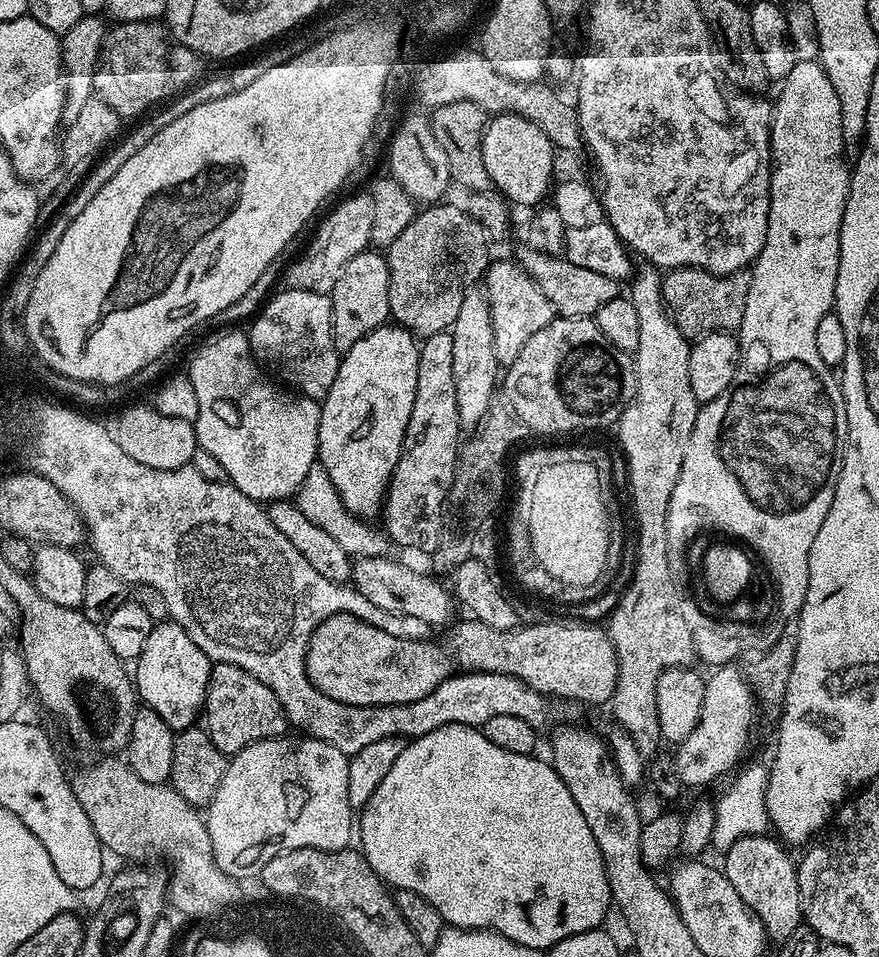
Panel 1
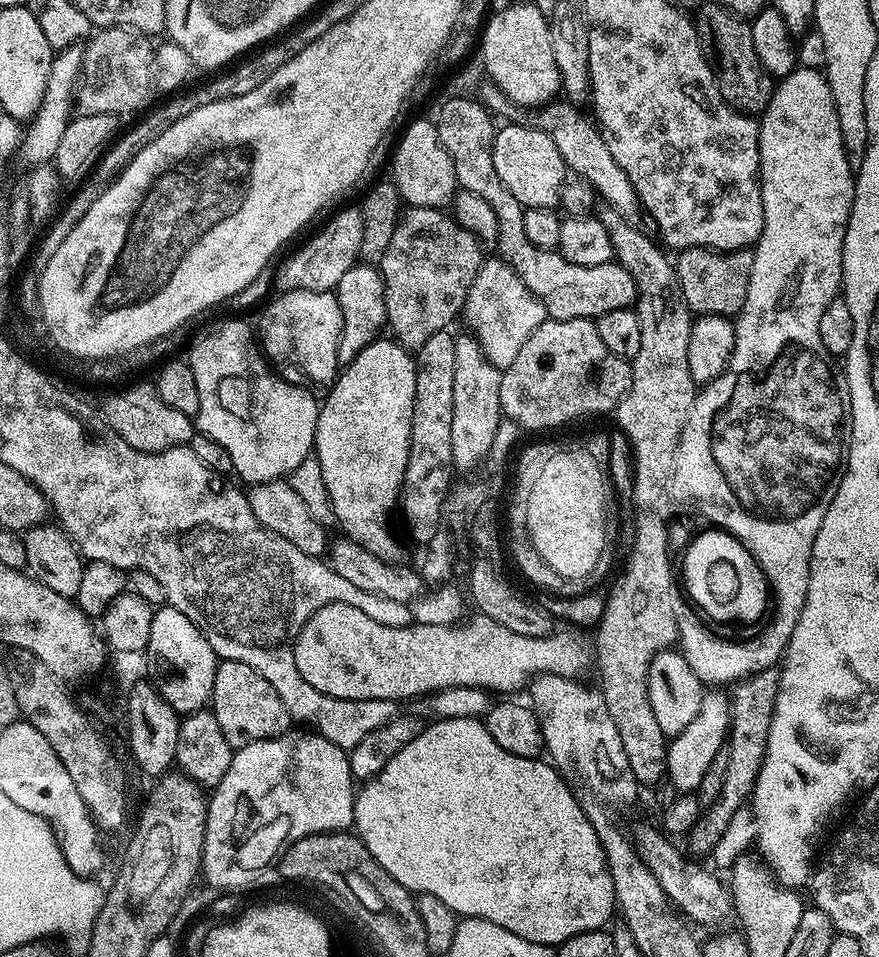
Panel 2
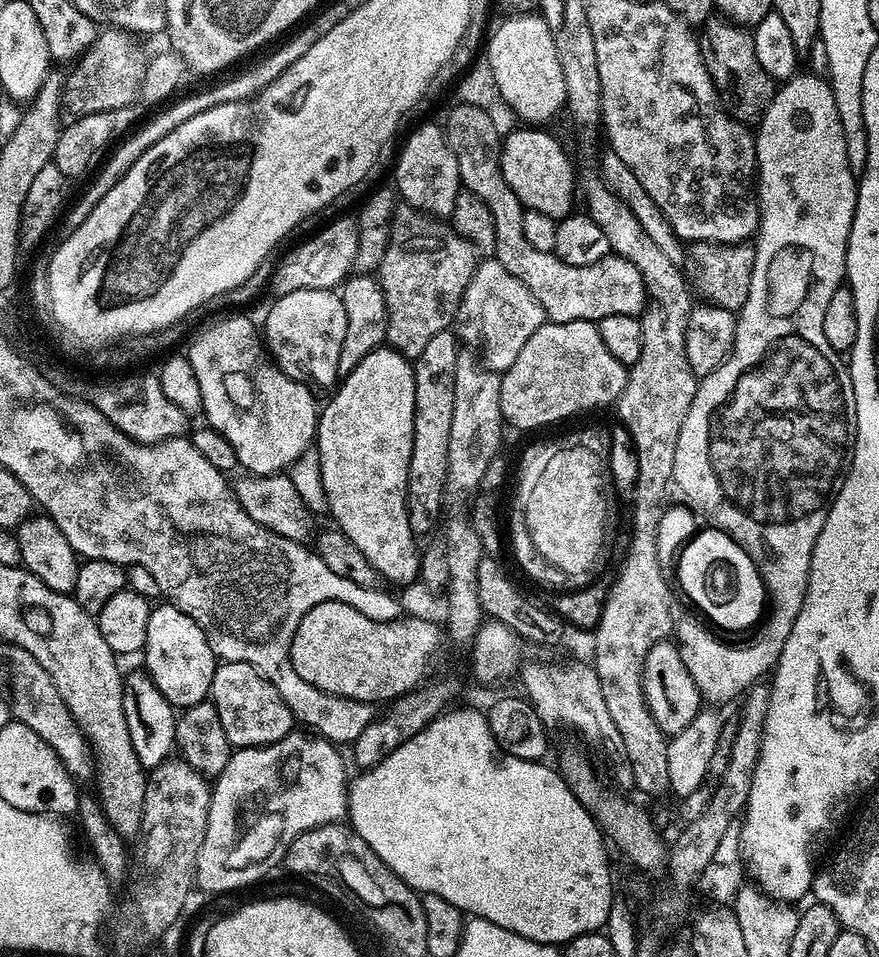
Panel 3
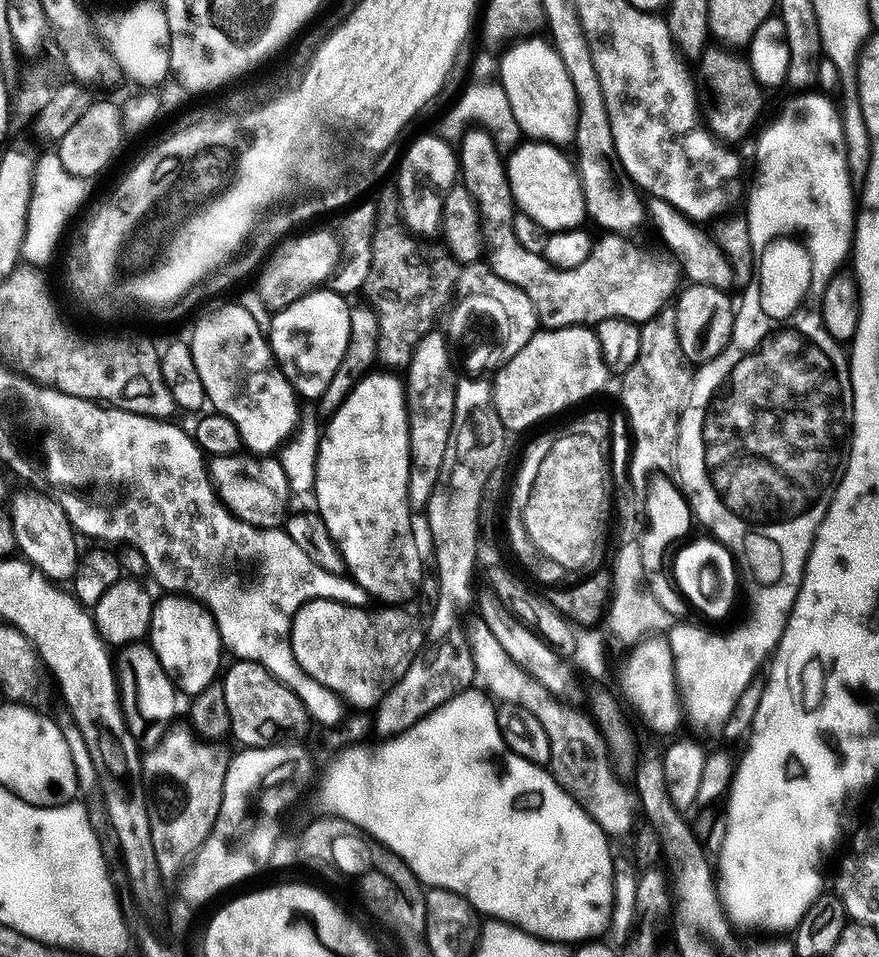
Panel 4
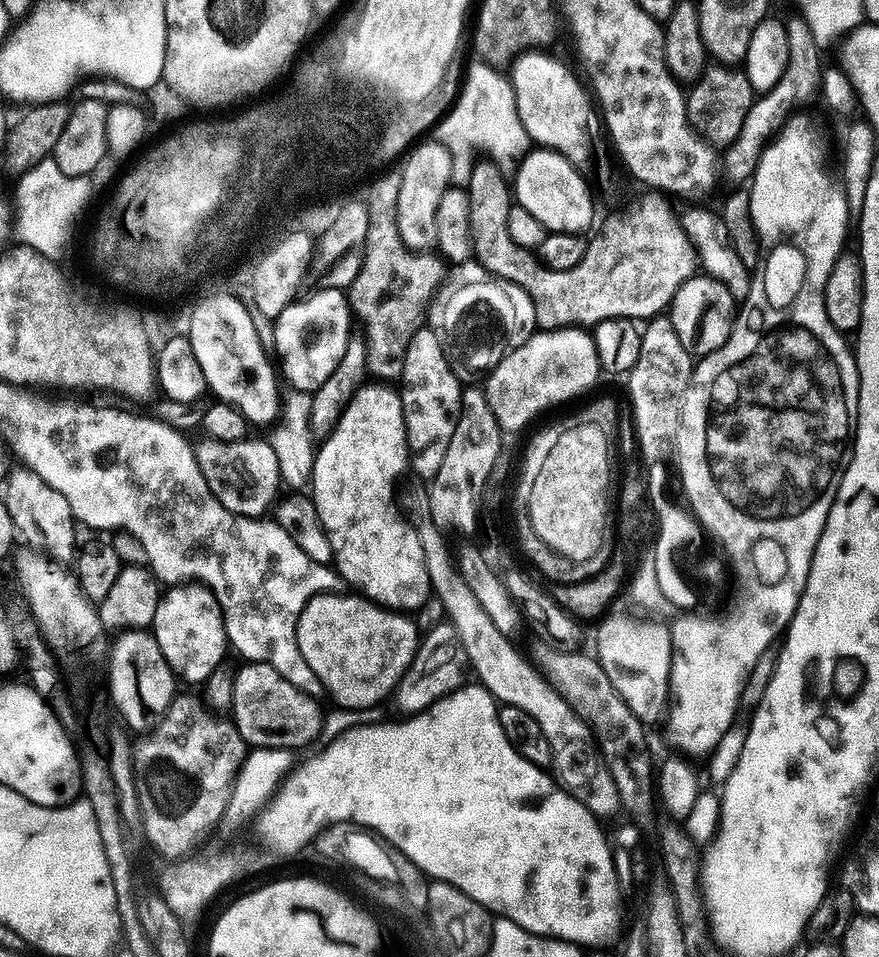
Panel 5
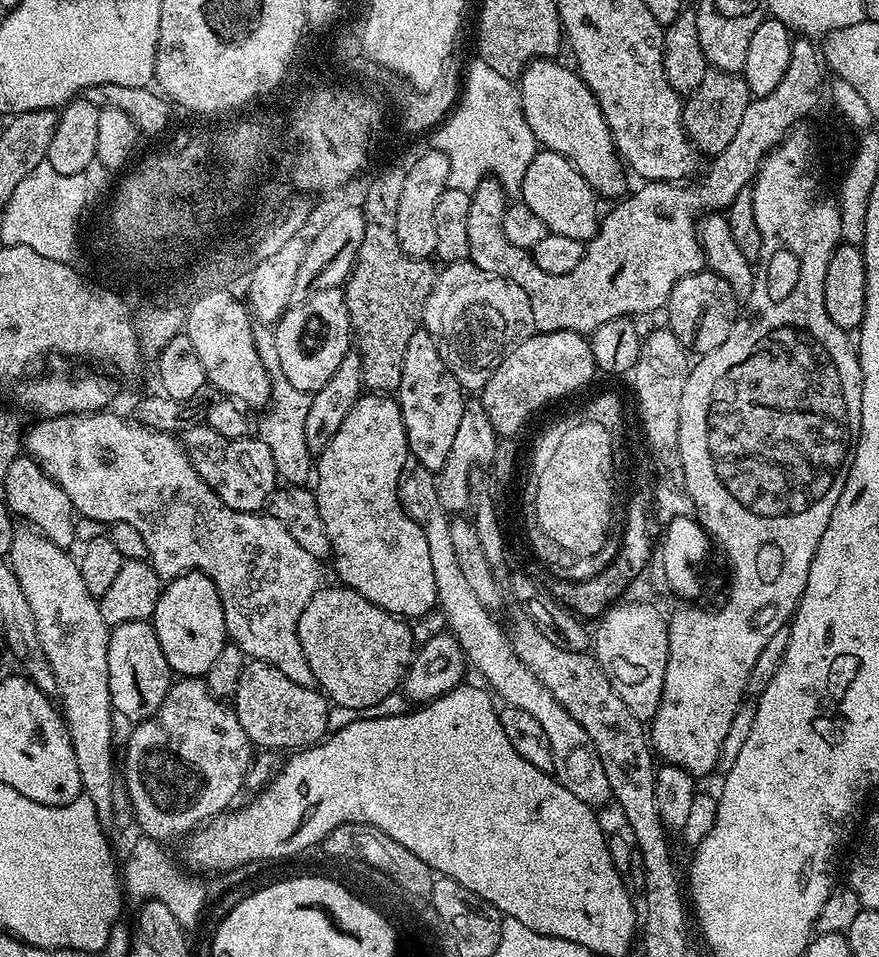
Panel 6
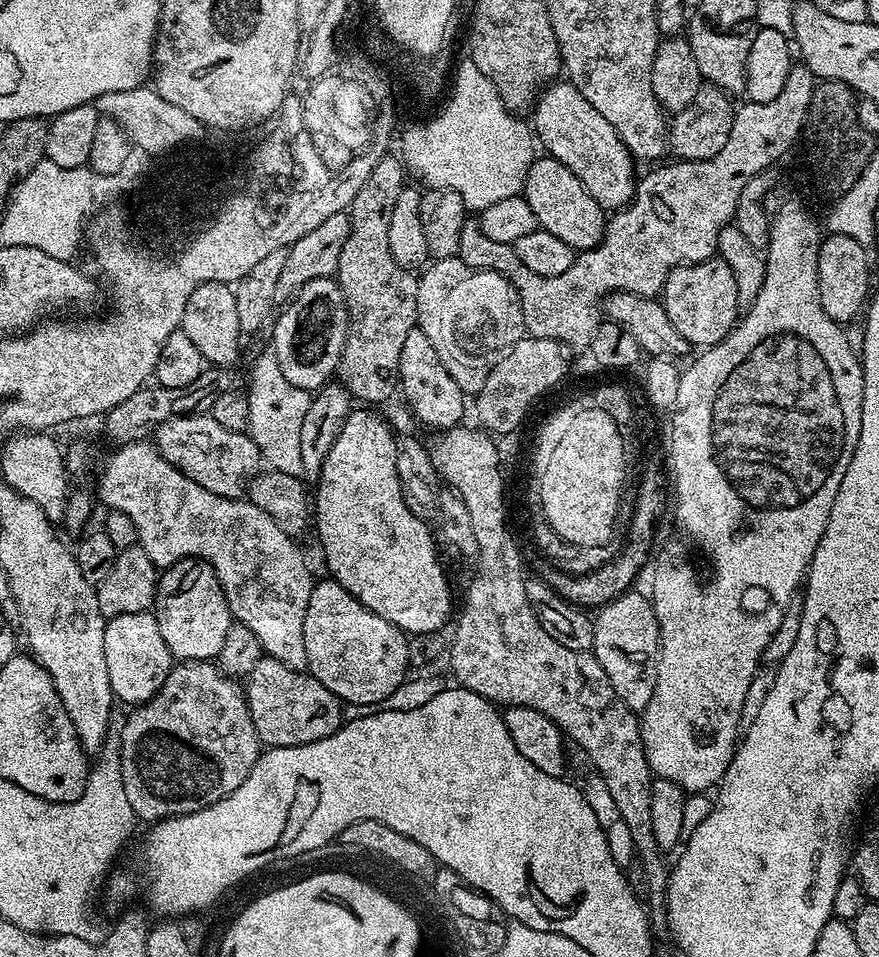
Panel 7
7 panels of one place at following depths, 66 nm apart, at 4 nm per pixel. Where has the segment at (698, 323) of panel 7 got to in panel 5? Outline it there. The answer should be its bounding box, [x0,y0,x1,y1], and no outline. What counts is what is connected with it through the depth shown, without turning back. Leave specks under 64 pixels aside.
[670,274,738,358]

